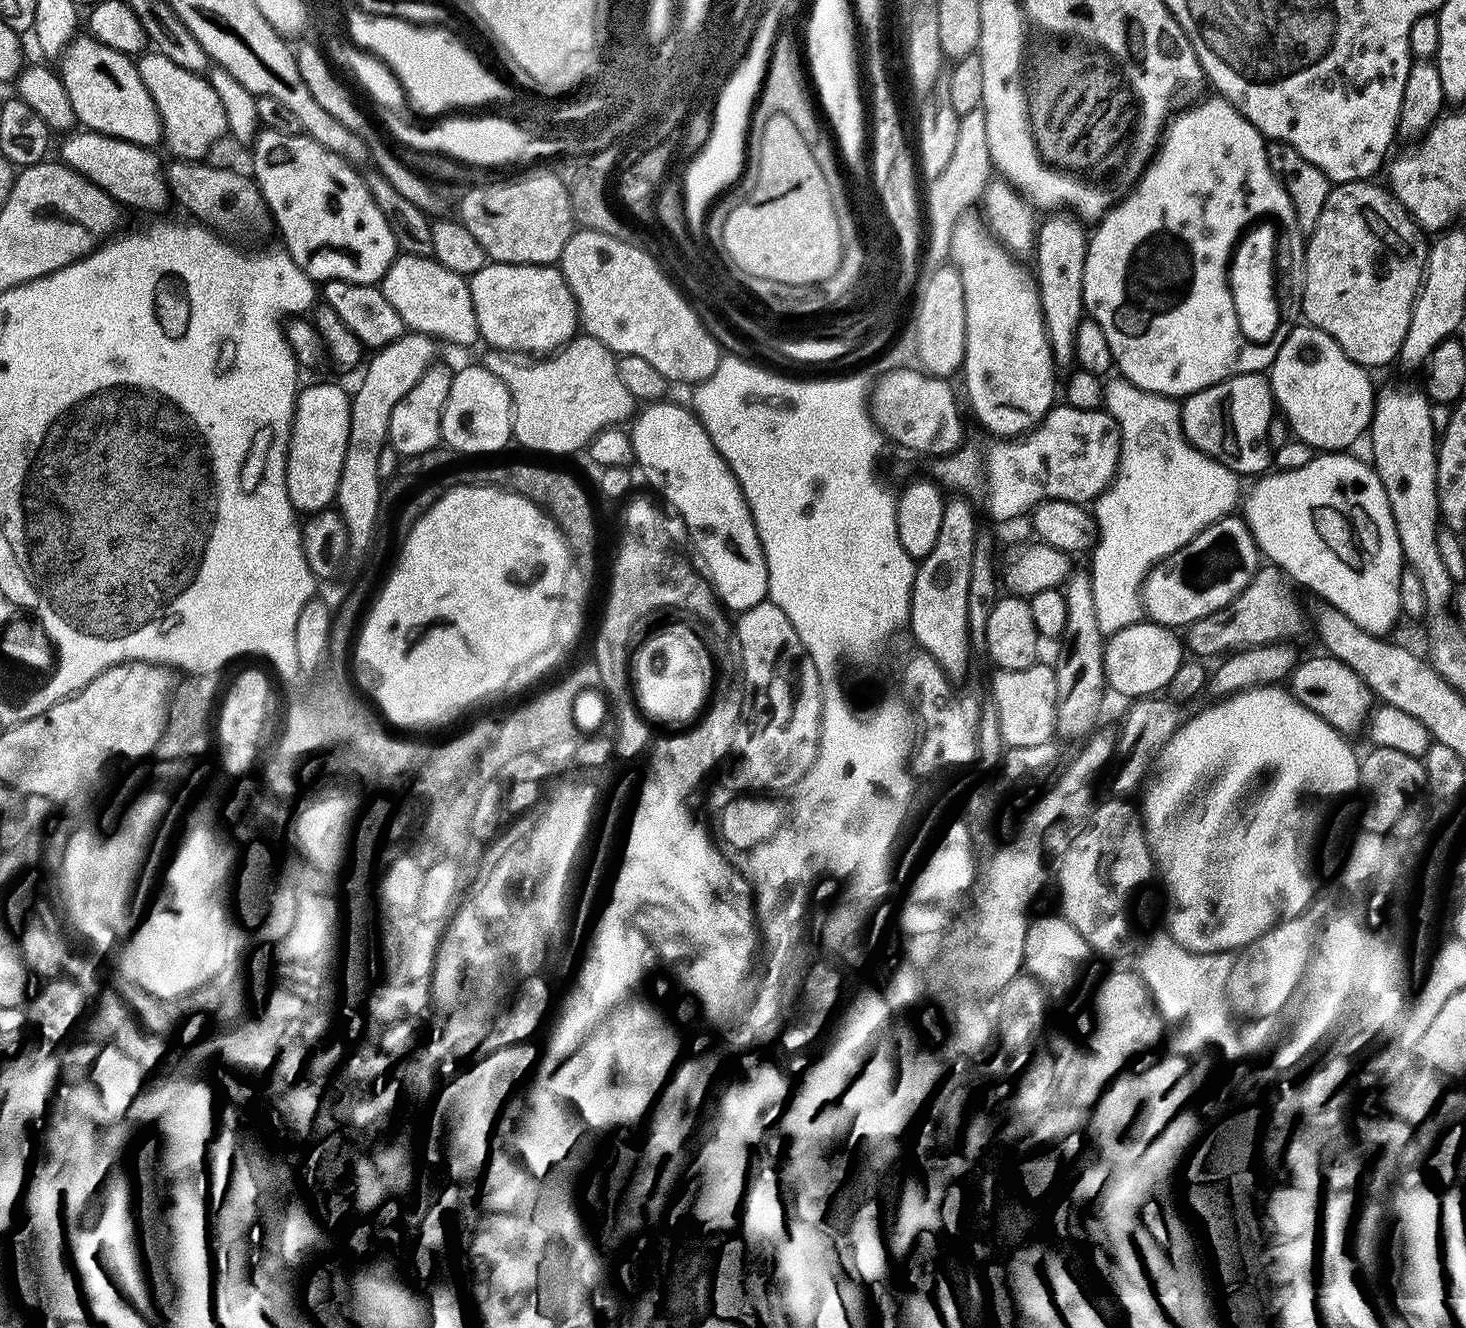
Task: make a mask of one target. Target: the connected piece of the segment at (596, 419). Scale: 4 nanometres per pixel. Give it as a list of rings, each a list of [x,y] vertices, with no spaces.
[[[587,334],[577,335],[568,341],[562,348],[556,349],[555,352],[545,355],[537,364],[523,364],[523,359],[513,358],[511,355],[505,354],[499,350],[485,351],[483,367],[489,368],[496,377],[498,377],[505,386],[508,387],[508,393],[512,395],[512,435],[515,443],[520,443],[522,447],[529,448],[532,452],[576,452],[587,449],[588,444],[592,441],[604,428],[614,428],[623,425],[625,422],[633,419],[634,413],[638,408],[638,401],[632,397],[630,390],[626,390],[626,386],[622,386],[622,378],[618,378],[618,366],[616,365],[617,357],[602,342],[598,342],[593,336]]]

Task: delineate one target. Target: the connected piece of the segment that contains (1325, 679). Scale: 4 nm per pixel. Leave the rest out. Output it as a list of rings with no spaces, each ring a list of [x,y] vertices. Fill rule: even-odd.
[[[1327,654],[1312,656],[1309,660],[1301,659],[1296,667],[1292,669],[1286,684],[1290,689],[1292,697],[1299,704],[1314,710],[1330,726],[1334,726],[1342,734],[1356,732],[1365,727],[1368,713],[1374,707],[1374,697],[1372,691],[1338,658]]]

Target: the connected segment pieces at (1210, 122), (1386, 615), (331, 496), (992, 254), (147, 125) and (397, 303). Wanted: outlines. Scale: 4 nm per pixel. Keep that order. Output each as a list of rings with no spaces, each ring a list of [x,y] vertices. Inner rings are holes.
[[[1212,94],[1209,100],[1203,100],[1177,111],[1168,120],[1159,145],[1144,171],[1132,187],[1127,189],[1126,195],[1117,199],[1093,227],[1097,228],[1093,232],[1091,230],[1090,239],[1087,241],[1082,274],[1084,312],[1094,322],[1098,322],[1098,326],[1102,326],[1106,333],[1106,343],[1110,345],[1115,371],[1142,390],[1173,398],[1193,396],[1198,390],[1206,390],[1232,376],[1241,376],[1247,372],[1263,373],[1271,369],[1282,342],[1286,342],[1294,327],[1292,316],[1301,315],[1300,299],[1304,293],[1306,236],[1300,231],[1294,206],[1290,202],[1288,191],[1284,189],[1281,177],[1272,171],[1268,161],[1266,137],[1223,96]]]
[[[1344,450],[1324,452],[1323,454],[1313,455],[1312,460],[1306,462],[1306,466],[1302,466],[1298,470],[1286,470],[1285,472],[1272,470],[1261,475],[1253,483],[1257,484],[1249,492],[1247,489],[1246,495],[1243,497],[1242,508],[1244,504],[1244,512],[1242,511],[1242,519],[1247,522],[1257,548],[1288,577],[1289,581],[1295,582],[1301,589],[1303,589],[1302,587],[1309,588],[1316,595],[1316,598],[1319,598],[1325,604],[1334,606],[1342,614],[1346,614],[1346,618],[1350,618],[1350,622],[1354,622],[1372,636],[1383,637],[1395,626],[1396,619],[1401,619],[1402,616],[1400,576],[1405,572],[1406,565],[1402,554],[1402,546],[1398,542],[1398,530],[1394,526],[1394,514],[1390,510],[1390,498],[1386,498],[1386,486],[1382,486],[1382,478],[1378,478],[1375,468],[1367,459],[1359,460],[1356,456],[1348,455],[1352,454]]]
[[[312,384],[299,389],[286,458],[286,490],[297,513],[311,514],[333,507],[346,462],[351,409],[349,393],[336,384]]]
[[[964,214],[953,226],[950,238],[950,260],[960,272],[964,305],[966,306],[966,350],[964,351],[964,388],[972,403],[972,412],[980,419],[982,427],[996,438],[1023,436],[1042,422],[1044,415],[1054,406],[1058,396],[1058,384],[1052,381],[1054,365],[1047,330],[1044,328],[1039,290],[1033,273],[1019,264],[988,231],[979,215]]]
[[[80,34],[60,57],[58,75],[66,86],[66,95],[77,121],[87,131],[145,146],[161,143],[160,115],[138,74],[133,57],[98,42],[95,36]]]
[[[397,255],[396,261],[386,270],[382,290],[386,294],[386,302],[398,310],[398,318],[402,318],[407,331],[421,332],[437,342],[445,340],[460,348],[468,348],[480,340],[471,283],[454,274],[454,270],[446,270],[446,266],[432,256]]]

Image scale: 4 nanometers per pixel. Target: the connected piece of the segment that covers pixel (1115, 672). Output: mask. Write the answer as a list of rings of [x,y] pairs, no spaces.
[[[1137,622],[1107,637],[1104,646],[1104,679],[1120,696],[1143,698],[1165,691],[1167,683],[1186,659],[1186,648],[1173,629],[1162,624]]]

